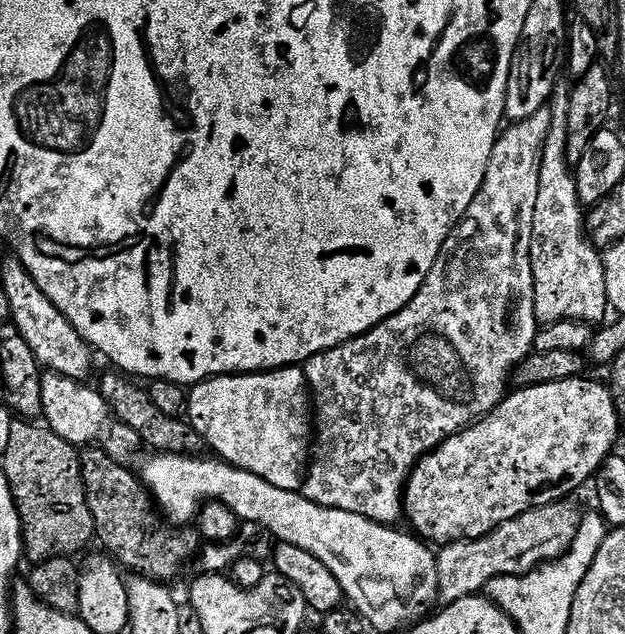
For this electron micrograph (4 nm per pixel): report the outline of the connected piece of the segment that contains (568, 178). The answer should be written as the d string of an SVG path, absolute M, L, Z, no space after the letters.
M562 96L557 98L551 105L551 113L553 119L551 120L551 128L549 135L545 141L545 147L541 153L541 171L539 172L539 186L537 192L537 199L535 200L535 208L533 209L533 227L531 228L531 240L529 241L529 272L531 275L531 285L533 287L533 308L532 313L537 315L538 323L548 324L551 322L583 322L586 324L594 324L601 317L607 314L606 307L606 288L605 288L605 272L607 269L606 263L601 263L601 258L596 249L587 241L587 230L583 225L583 207L576 194L576 180L574 178L574 171L569 166L565 152L567 144L568 132L568 97Z

